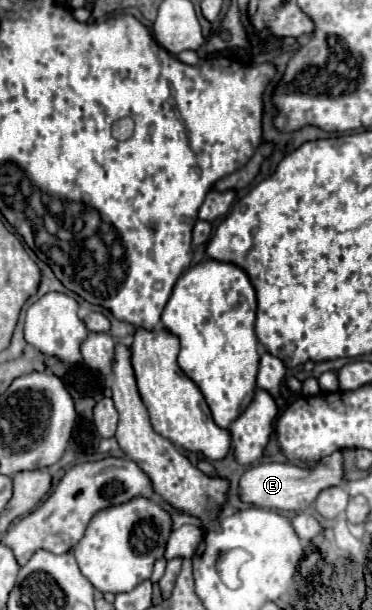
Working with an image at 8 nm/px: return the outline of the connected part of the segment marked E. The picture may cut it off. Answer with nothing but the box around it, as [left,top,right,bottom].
[239,450,345,510]

